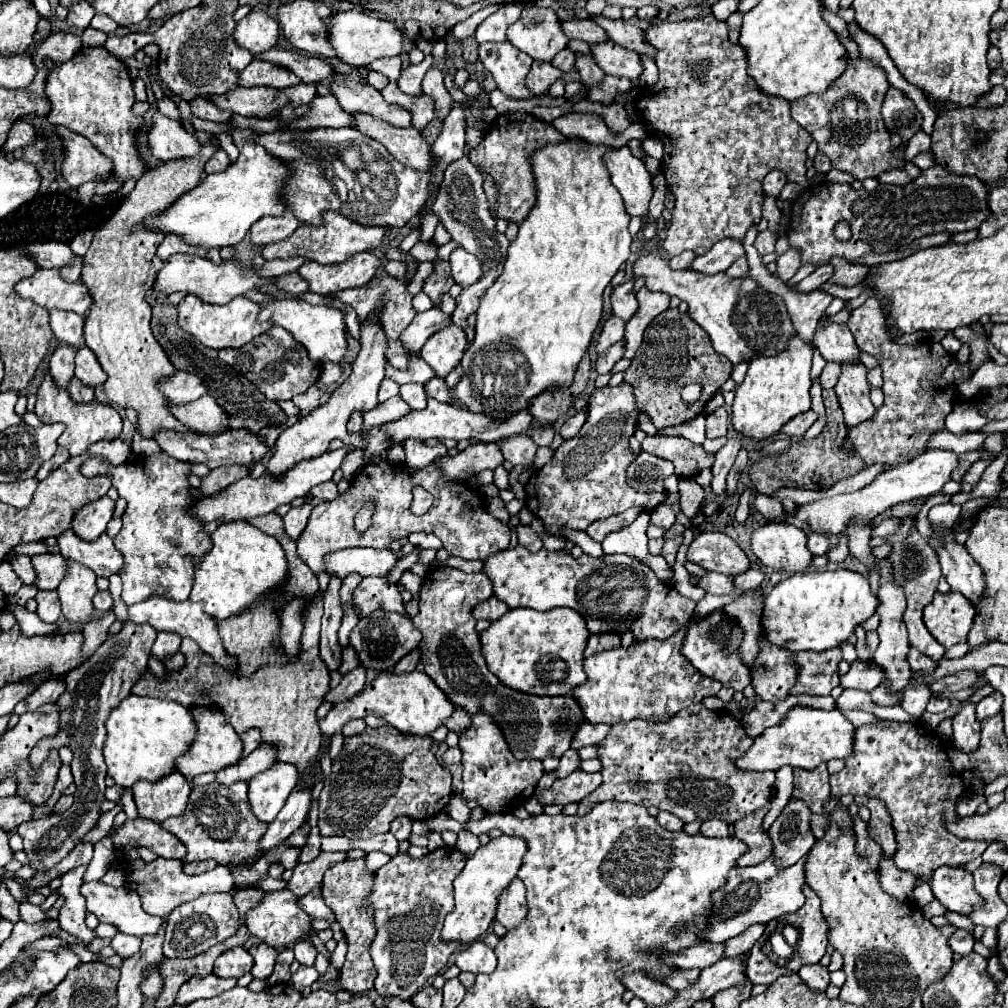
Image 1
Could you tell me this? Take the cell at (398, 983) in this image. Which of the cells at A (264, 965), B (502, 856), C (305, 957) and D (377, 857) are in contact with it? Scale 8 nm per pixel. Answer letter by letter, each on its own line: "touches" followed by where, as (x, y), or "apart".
A: apart
B: touches (452, 908)
C: apart
D: touches (383, 865)

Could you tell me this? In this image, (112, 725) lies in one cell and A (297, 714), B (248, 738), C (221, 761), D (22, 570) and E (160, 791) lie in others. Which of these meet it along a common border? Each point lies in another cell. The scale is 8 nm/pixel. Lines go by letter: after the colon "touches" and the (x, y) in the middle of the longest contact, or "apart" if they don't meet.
A: touches (162, 698)
B: apart
C: touches (190, 742)
D: apart
E: touches (151, 781)

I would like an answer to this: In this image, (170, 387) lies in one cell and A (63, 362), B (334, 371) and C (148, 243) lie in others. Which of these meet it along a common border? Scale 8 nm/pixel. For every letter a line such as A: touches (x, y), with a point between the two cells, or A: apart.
A: apart
B: apart
C: touches (160, 390)

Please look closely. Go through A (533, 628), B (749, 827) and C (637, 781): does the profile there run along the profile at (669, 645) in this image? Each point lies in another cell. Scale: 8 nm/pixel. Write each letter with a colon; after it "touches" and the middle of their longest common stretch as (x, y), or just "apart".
A: touches (586, 675)
B: apart
C: touches (655, 722)

